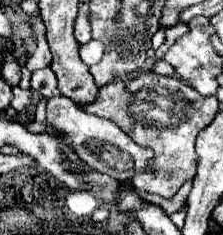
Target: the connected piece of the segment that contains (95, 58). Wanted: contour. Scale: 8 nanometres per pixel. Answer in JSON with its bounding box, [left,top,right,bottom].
[80,41,104,65]

